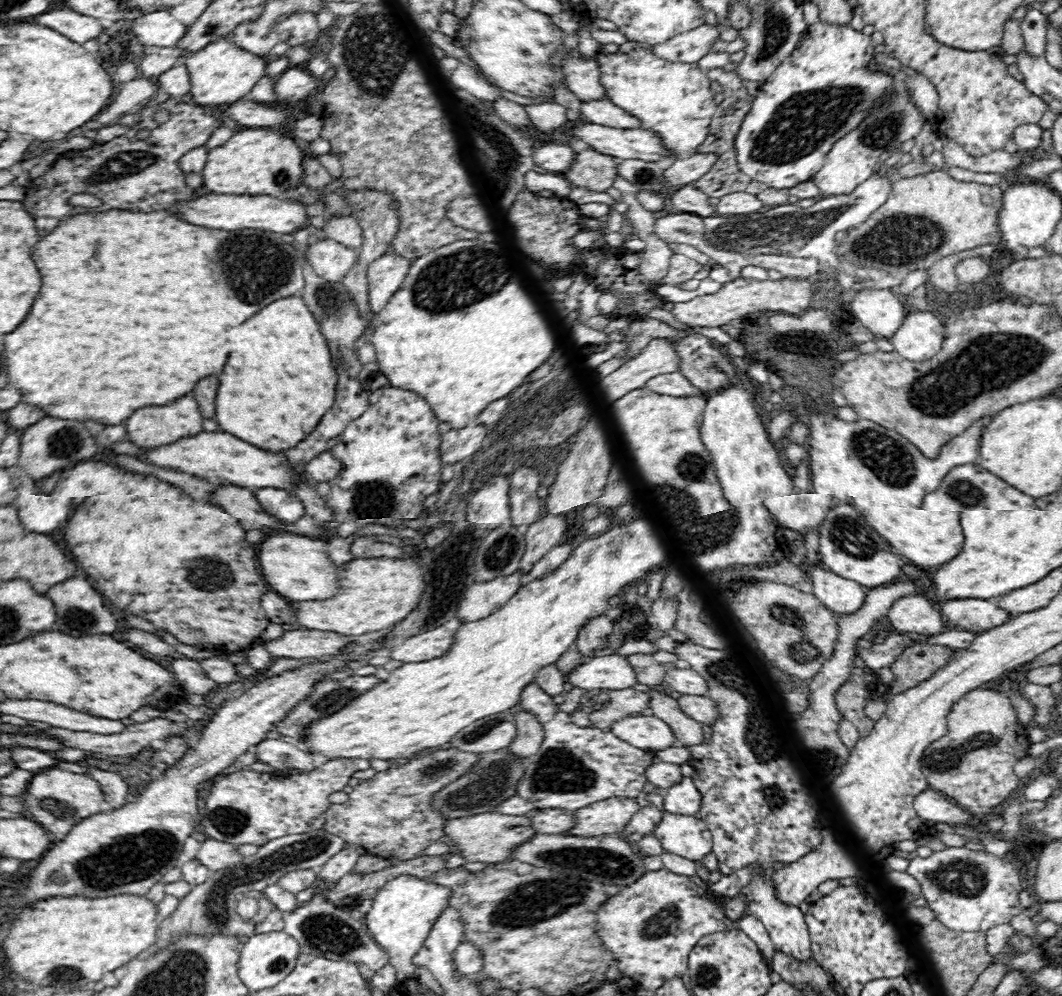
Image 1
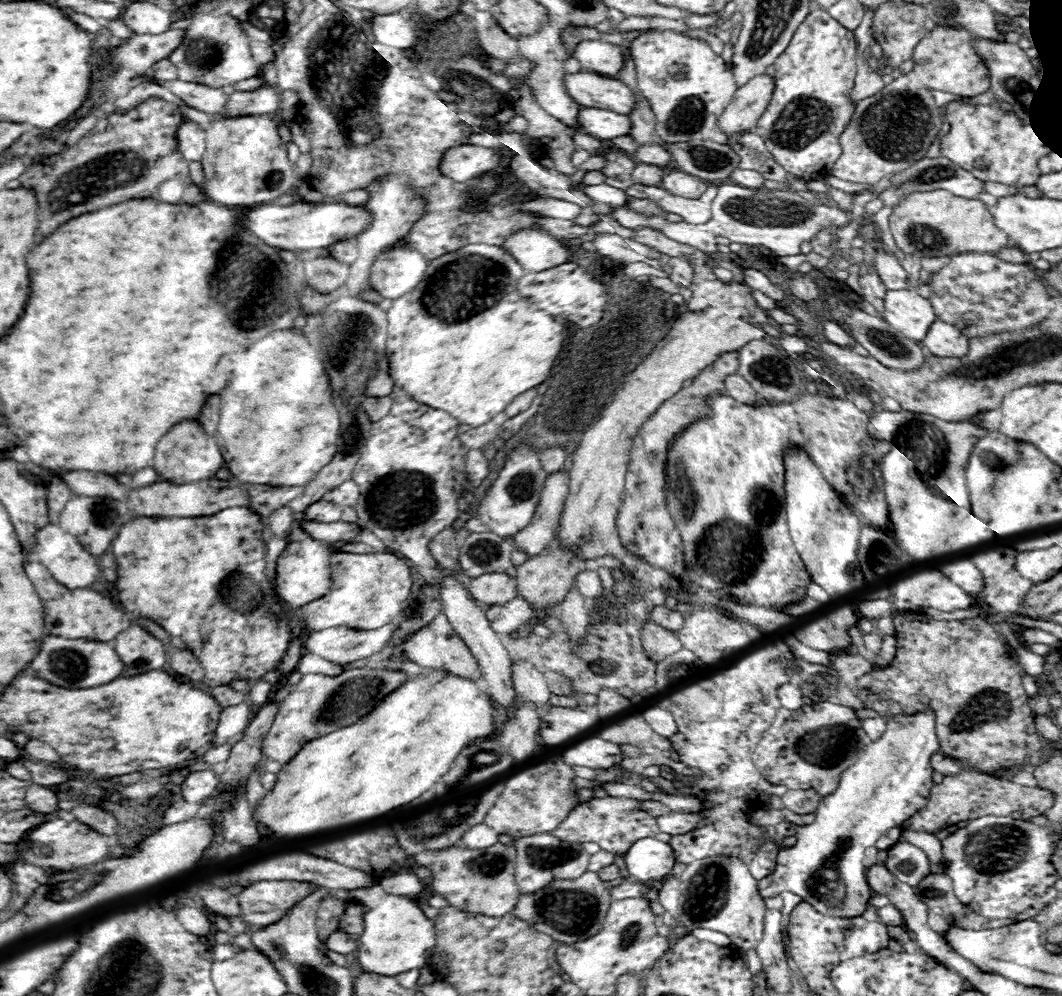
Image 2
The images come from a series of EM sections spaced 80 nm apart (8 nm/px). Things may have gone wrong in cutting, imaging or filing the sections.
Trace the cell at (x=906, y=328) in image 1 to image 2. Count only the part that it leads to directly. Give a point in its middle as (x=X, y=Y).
(x=945, y=341)

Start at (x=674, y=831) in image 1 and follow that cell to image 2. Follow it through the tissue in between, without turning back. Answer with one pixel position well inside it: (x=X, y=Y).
(x=649, y=860)

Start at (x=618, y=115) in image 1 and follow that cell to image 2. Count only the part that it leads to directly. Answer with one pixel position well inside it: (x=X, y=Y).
(x=604, y=59)

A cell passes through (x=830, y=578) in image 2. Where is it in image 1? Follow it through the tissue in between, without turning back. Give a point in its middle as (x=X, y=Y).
(x=754, y=481)

